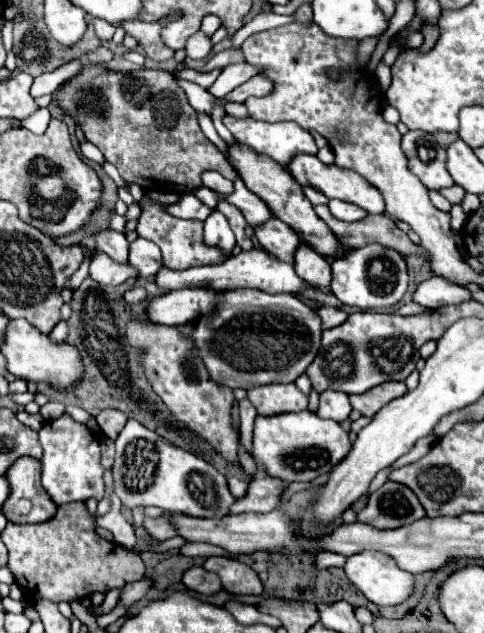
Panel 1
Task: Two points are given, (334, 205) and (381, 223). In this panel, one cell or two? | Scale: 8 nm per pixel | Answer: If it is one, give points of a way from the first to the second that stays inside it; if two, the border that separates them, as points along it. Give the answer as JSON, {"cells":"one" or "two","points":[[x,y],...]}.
{"cells":"two","points":[[328,205],[331,214],[333,214],[335,218],[343,220],[343,222],[358,222],[359,220],[363,220],[363,218],[366,218],[368,214]]}

